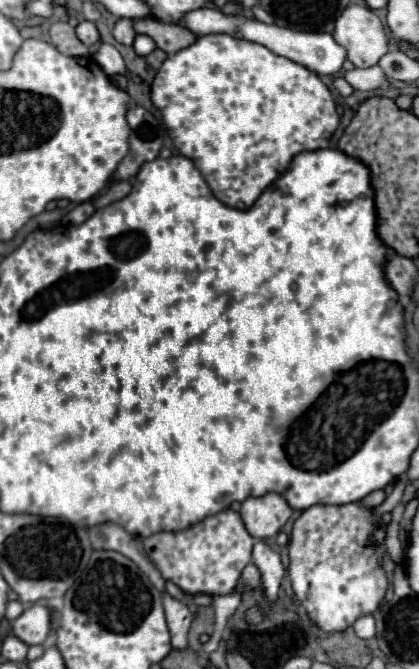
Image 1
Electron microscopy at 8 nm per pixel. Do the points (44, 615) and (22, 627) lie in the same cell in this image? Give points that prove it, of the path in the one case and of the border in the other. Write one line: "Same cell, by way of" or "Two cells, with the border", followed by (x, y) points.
Same cell, by way of (31, 619)

